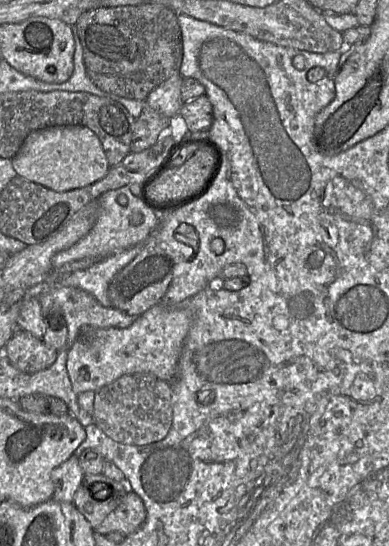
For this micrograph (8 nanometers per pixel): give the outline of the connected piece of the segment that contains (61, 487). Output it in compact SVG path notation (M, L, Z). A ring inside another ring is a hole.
M75 453L52 472L53 499L60 502L73 502L74 495L83 482L83 477L84 472L79 457Z

